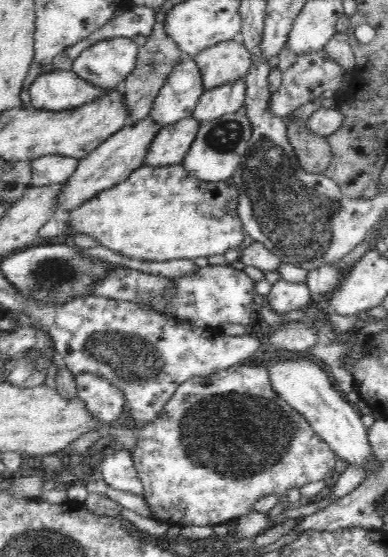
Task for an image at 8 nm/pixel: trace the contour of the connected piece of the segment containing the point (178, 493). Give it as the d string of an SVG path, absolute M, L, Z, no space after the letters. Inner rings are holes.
M244 363L232 366L232 368L218 370L210 376L194 377L189 381L182 382L175 390L172 398L167 402L163 412L154 422L139 428L136 431L137 443L133 450L132 460L136 467L136 475L144 485L144 501L150 509L151 517L164 521L169 525L183 526L214 526L216 524L228 523L248 514L254 504L268 494L285 495L292 488L301 488L308 482L317 480L329 480L333 477L334 464L336 464L335 452L324 442L296 410L293 410L280 396L270 382L270 373L267 368L258 367L252 370L252 365L244 366Z

